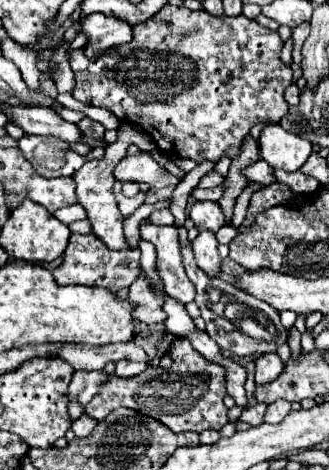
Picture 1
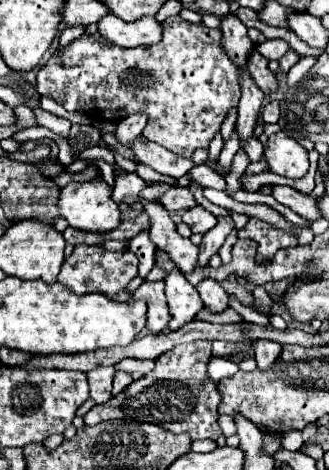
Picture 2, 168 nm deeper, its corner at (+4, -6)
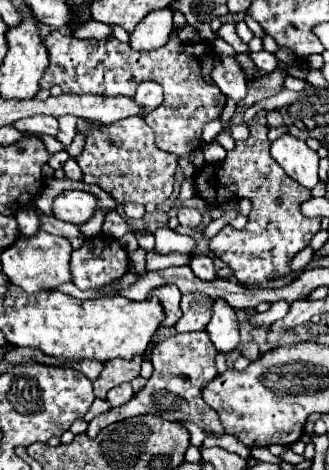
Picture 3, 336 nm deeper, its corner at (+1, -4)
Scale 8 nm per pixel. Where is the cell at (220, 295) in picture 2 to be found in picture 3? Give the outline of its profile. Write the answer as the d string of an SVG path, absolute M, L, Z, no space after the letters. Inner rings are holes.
M215 301L213 305L213 317L207 325L207 333L211 337L213 347L217 353L231 353L239 347L241 335L239 335L239 321L235 311L225 305L225 301Z

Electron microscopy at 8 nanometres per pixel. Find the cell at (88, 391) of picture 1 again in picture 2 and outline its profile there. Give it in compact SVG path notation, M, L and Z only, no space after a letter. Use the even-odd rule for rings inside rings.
M96 367L96 369L92 369L88 373L90 399L94 399L96 403L106 403L110 399L114 373L116 373L114 367Z

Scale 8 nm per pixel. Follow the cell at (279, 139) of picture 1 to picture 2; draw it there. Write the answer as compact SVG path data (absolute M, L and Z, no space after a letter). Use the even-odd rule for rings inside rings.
M282 131L268 137L268 143L264 145L264 157L270 171L278 175L298 179L308 173L308 151Z

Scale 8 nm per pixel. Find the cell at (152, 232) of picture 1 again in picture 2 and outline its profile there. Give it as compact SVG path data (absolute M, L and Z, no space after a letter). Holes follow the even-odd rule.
M156 249L156 267L164 269L166 273L164 283L166 283L166 297L168 297L168 307L170 307L168 329L176 331L184 323L192 321L194 315L204 307L204 303L196 287L186 281L182 271L178 271L170 255L162 249Z

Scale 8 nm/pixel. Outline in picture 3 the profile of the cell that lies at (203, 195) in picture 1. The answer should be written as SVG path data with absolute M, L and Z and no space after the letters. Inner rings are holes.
M129 117L107 127L91 127L85 119L79 119L77 131L85 135L85 147L77 157L77 163L83 171L83 183L99 185L117 203L133 201L141 205L161 205L169 199L179 157L161 151L155 145L153 129L149 129L143 117Z

